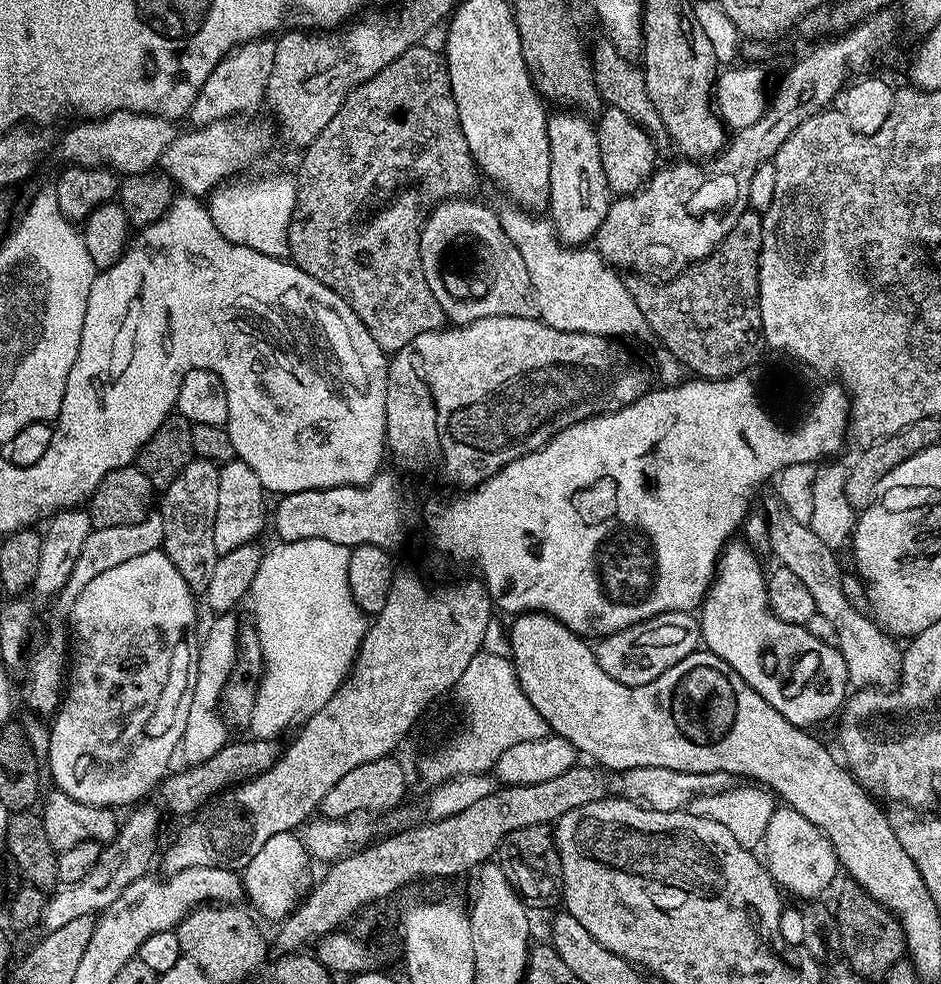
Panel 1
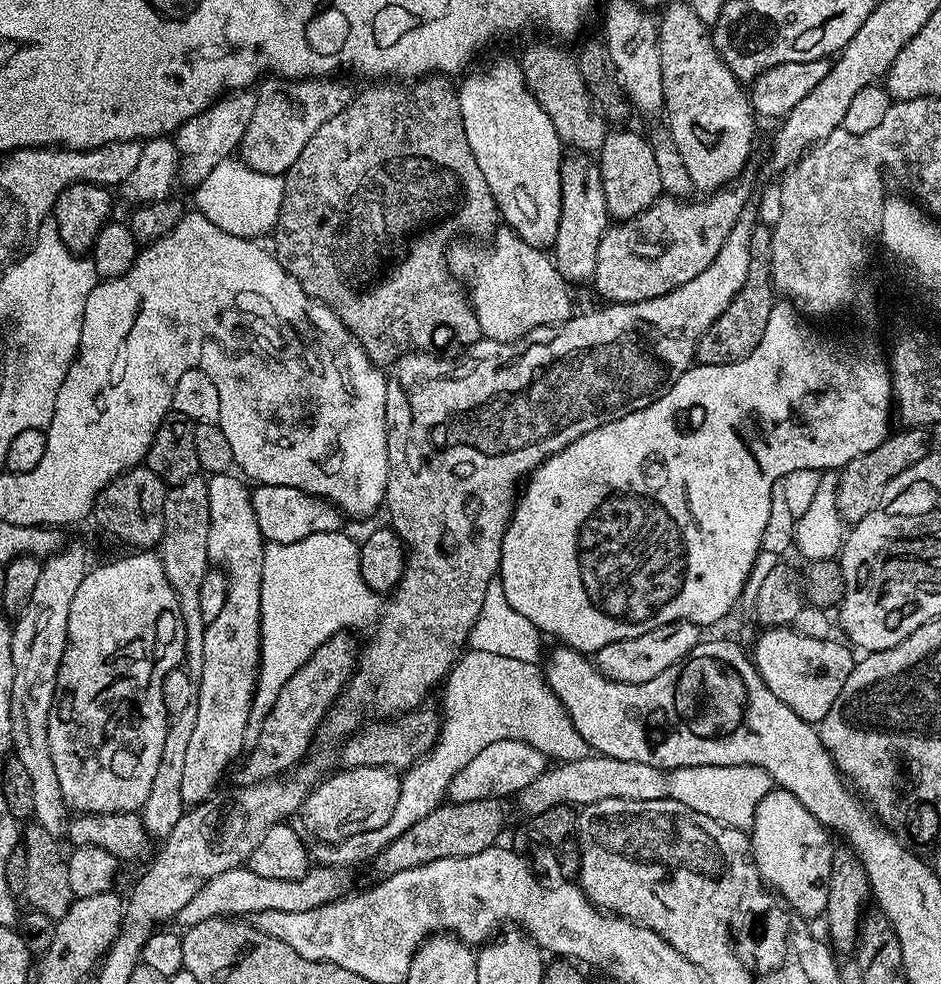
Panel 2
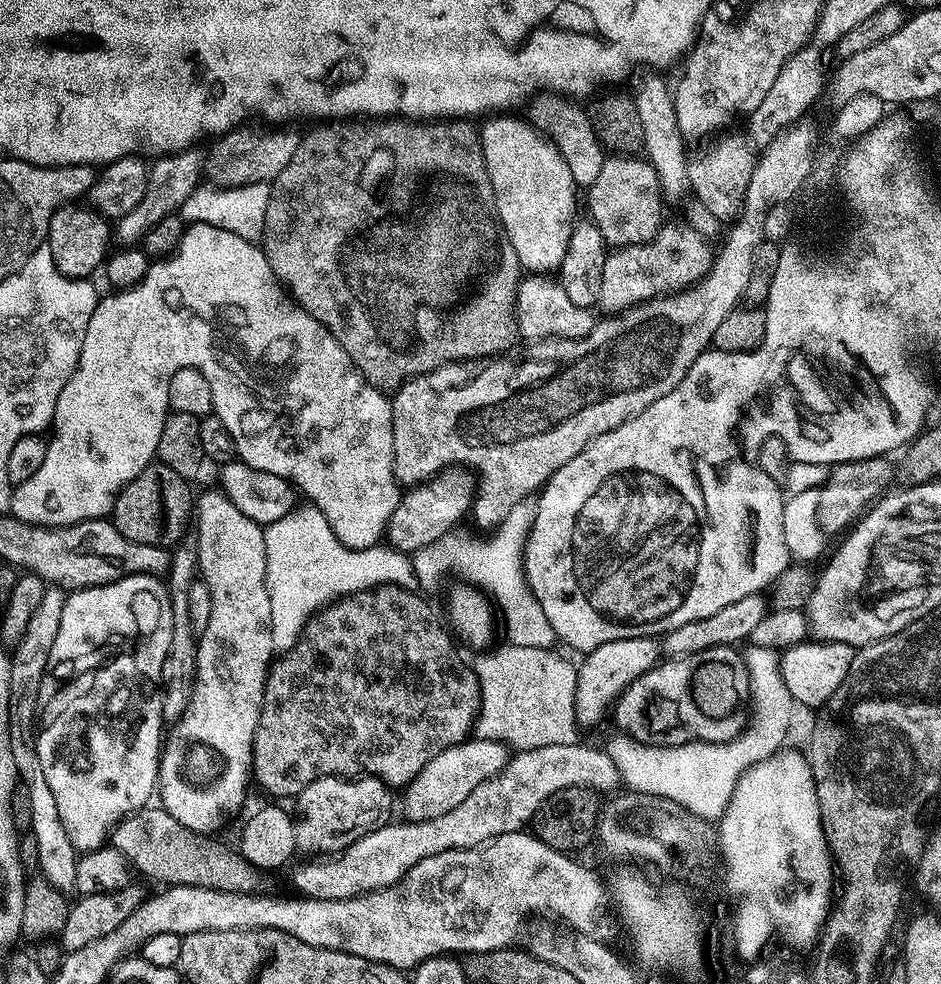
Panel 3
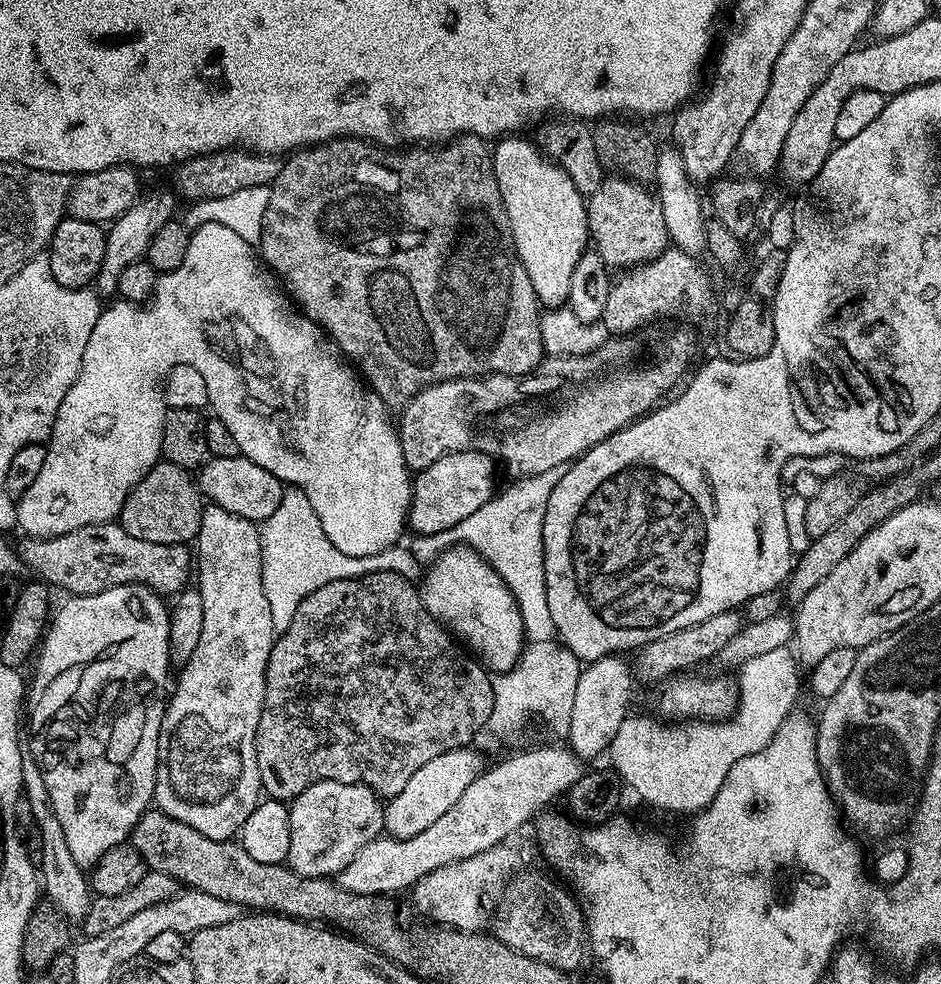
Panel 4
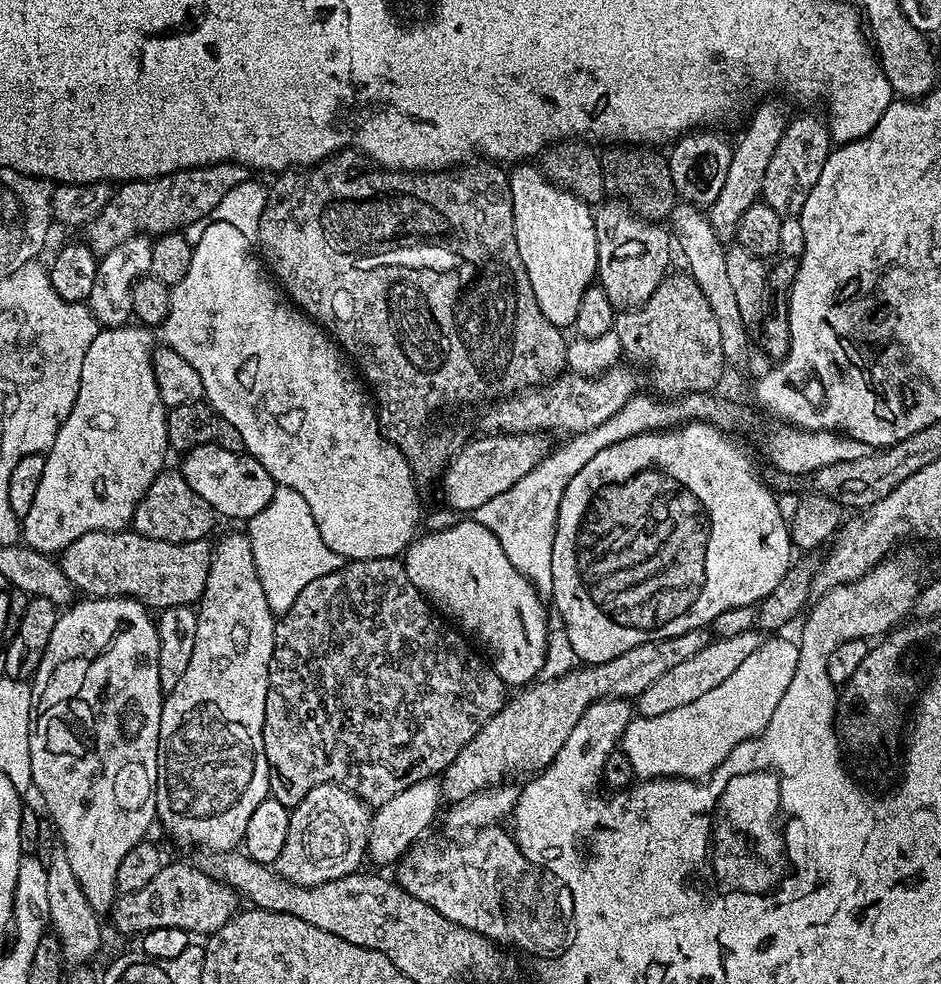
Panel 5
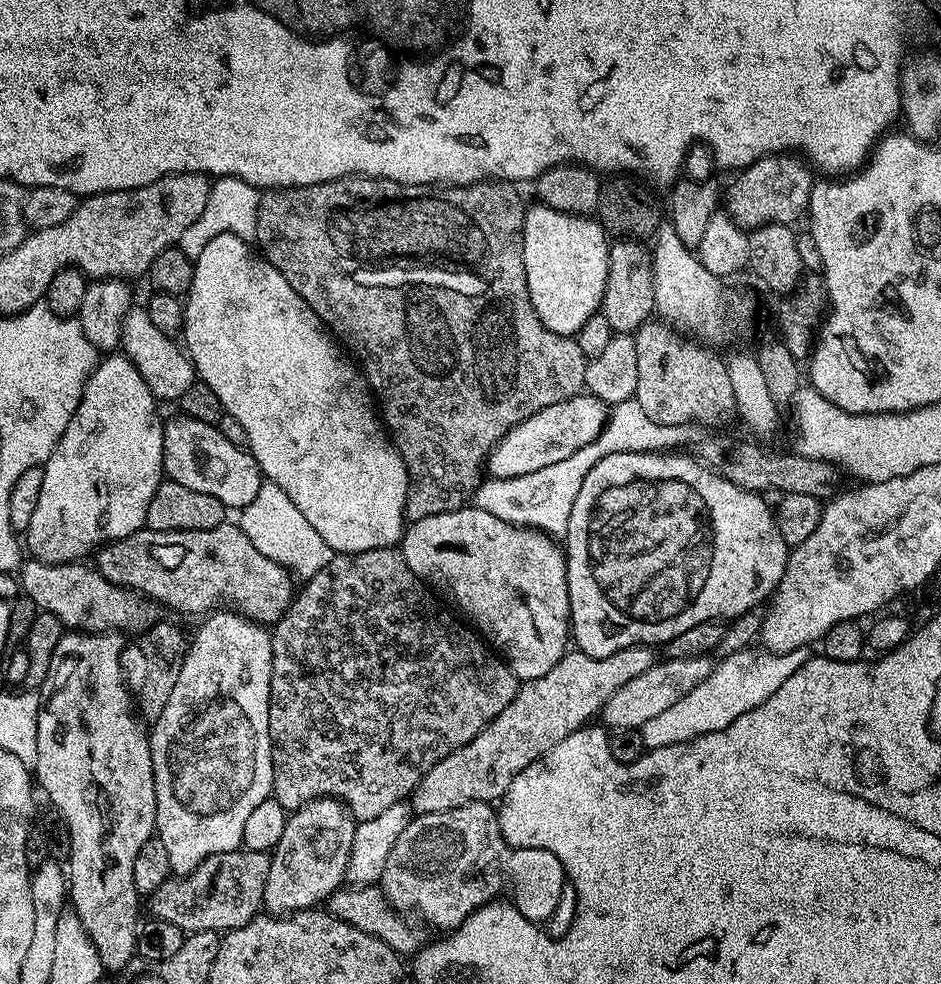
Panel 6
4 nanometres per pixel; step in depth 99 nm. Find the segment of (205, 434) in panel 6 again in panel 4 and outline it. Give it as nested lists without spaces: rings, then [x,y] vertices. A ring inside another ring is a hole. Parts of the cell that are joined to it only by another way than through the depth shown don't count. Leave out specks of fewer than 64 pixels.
[[[242,455],[234,458],[212,456],[205,460],[198,469],[198,487],[211,503],[253,522],[263,522],[270,518],[270,514],[278,510],[278,502],[282,502],[286,491],[283,480],[270,474],[270,470],[262,470],[262,466],[250,462]]]

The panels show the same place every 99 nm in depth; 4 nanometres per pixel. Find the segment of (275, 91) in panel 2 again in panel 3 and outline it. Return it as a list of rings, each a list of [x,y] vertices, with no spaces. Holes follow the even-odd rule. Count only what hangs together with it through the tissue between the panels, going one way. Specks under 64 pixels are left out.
[[[248,127],[233,128],[231,132],[226,132],[223,136],[219,137],[213,143],[216,145],[212,149],[207,149],[206,176],[211,183],[219,184],[221,188],[237,188],[247,184],[268,184],[278,174],[282,174],[282,170],[286,170],[290,158],[294,158],[294,150],[298,150],[300,145],[301,133],[299,131],[287,132],[284,128]]]

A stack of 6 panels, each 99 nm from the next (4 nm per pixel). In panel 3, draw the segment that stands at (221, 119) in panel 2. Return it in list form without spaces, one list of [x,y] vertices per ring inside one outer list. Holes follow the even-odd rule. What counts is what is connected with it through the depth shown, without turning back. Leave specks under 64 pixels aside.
[[[193,146],[184,148],[181,152],[174,152],[166,156],[161,156],[151,165],[148,173],[148,186],[146,194],[142,196],[142,202],[138,202],[138,206],[134,206],[134,210],[130,210],[130,214],[126,214],[120,220],[115,221],[114,236],[120,239],[119,243],[124,246],[132,246],[137,242],[143,241],[144,236],[156,223],[162,222],[168,215],[175,213],[182,202],[186,202],[186,198],[190,198],[190,194],[194,194],[194,190],[202,183],[202,177],[206,172],[206,156],[203,151],[199,152],[199,147]]]

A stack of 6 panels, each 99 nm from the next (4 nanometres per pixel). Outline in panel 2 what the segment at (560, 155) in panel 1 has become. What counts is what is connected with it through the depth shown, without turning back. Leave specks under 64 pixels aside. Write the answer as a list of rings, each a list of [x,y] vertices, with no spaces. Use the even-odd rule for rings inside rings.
[[[568,154],[561,159],[562,174],[562,214],[558,222],[558,234],[554,245],[554,263],[565,281],[580,284],[583,280],[591,281],[598,266],[598,242],[602,242],[604,229],[609,227],[610,217],[606,210],[606,194],[602,194],[600,165],[591,155]]]

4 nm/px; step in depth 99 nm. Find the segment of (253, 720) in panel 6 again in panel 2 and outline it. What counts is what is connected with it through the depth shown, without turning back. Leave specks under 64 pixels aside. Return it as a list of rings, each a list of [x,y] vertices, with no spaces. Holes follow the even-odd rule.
[[[231,471],[217,472],[207,477],[210,494],[210,542],[208,559],[228,579],[226,602],[214,622],[206,625],[202,642],[202,678],[196,703],[194,734],[186,749],[186,763],[182,773],[182,798],[185,805],[193,806],[207,800],[221,787],[220,779],[232,764],[232,759],[243,753],[248,730],[248,716],[252,713],[252,696],[260,674],[260,599],[262,598],[262,562],[266,541],[254,514],[249,485]]]

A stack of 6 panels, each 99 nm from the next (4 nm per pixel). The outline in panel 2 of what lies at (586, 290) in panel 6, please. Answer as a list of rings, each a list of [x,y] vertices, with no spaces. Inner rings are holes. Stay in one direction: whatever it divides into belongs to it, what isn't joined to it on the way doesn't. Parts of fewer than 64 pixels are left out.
[[[515,59],[496,60],[480,72],[471,72],[469,71],[463,77],[465,80],[459,81],[458,84],[462,126],[466,126],[470,150],[474,150],[474,158],[486,178],[486,186],[490,186],[490,194],[494,194],[499,219],[530,246],[541,250],[551,249],[556,242],[558,222],[562,214],[562,145],[558,130],[554,130],[554,122],[550,122],[546,110],[538,106],[534,94],[530,94],[519,63]]]

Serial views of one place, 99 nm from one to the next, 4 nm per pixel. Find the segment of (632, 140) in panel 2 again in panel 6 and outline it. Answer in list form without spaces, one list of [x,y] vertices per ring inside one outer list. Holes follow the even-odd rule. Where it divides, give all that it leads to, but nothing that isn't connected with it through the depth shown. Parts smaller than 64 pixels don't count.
[[[617,239],[608,249],[608,277],[600,312],[610,322],[613,333],[635,334],[653,319],[655,311],[651,251],[635,240]]]

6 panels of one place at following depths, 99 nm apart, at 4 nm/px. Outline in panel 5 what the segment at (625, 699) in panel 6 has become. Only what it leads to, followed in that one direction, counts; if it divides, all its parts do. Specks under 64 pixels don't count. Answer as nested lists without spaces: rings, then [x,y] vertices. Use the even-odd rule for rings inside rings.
[[[756,630],[738,634],[735,638],[713,639],[701,652],[694,654],[694,658],[674,666],[674,670],[662,674],[658,682],[654,682],[646,690],[642,690],[640,696],[635,697],[634,704],[640,711],[639,715],[647,717],[667,714],[670,710],[678,710],[678,706],[686,706],[686,702],[702,698],[702,694],[707,694],[708,691],[714,690],[714,686],[726,682],[726,678],[730,678],[730,674],[734,674],[734,670],[738,670],[738,666],[742,666],[742,662],[750,658],[754,650],[758,650],[761,642],[761,633]]]

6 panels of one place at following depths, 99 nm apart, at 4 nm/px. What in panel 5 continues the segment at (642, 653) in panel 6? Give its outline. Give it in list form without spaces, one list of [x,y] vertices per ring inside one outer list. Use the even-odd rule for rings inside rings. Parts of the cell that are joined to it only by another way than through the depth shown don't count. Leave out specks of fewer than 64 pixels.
[[[695,628],[686,634],[642,642],[642,646],[634,646],[626,650],[626,654],[618,654],[618,658],[610,658],[610,662],[577,666],[575,670],[562,674],[557,680],[541,679],[533,686],[517,691],[520,693],[513,700],[511,697],[505,703],[504,709],[494,714],[494,718],[490,718],[490,722],[486,722],[486,726],[482,726],[482,730],[478,730],[478,734],[474,734],[474,738],[466,742],[466,746],[462,746],[458,758],[454,758],[454,762],[448,764],[447,770],[442,774],[443,799],[448,802],[465,800],[474,794],[484,792],[487,788],[495,788],[505,783],[512,778],[508,776],[514,775],[515,772],[539,773],[547,768],[548,763],[558,754],[558,750],[562,750],[566,738],[570,738],[570,730],[578,726],[578,718],[582,718],[582,714],[589,708],[601,702],[608,702],[604,700],[624,700],[627,696],[629,698],[640,696],[642,690],[658,682],[662,674],[667,674],[670,670],[674,670],[674,666],[694,658],[694,654],[701,652],[709,643],[709,633],[704,628]]]

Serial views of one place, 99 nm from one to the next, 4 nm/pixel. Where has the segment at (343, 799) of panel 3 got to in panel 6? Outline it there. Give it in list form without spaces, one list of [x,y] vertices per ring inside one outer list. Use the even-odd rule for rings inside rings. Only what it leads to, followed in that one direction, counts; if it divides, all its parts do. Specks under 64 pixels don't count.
[[[331,798],[309,800],[301,808],[295,809],[286,822],[286,830],[282,830],[282,838],[278,838],[278,846],[270,853],[272,861],[270,874],[266,877],[263,911],[278,917],[300,912],[303,908],[323,905],[345,883],[357,823],[356,817],[349,812],[346,805]]]

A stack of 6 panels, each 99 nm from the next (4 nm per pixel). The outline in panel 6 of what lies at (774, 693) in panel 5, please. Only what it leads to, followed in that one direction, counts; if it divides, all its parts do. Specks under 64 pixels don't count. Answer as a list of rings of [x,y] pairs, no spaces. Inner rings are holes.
[[[799,648],[789,652],[754,651],[747,650],[734,653],[733,656],[723,657],[719,661],[721,664],[717,663],[711,674],[698,686],[694,686],[694,690],[690,690],[690,694],[678,698],[678,702],[674,702],[674,706],[662,710],[662,714],[657,714],[655,718],[650,718],[650,722],[643,724],[638,731],[644,739],[645,749],[651,750],[653,748],[665,748],[671,744],[685,744],[687,740],[693,740],[711,732],[722,731],[723,728],[730,726],[742,714],[762,706],[766,702],[766,698],[770,698],[770,694],[774,694],[774,690],[778,690],[778,686],[782,686],[782,682],[786,682],[790,678],[790,674],[801,671],[810,660],[808,648]]]

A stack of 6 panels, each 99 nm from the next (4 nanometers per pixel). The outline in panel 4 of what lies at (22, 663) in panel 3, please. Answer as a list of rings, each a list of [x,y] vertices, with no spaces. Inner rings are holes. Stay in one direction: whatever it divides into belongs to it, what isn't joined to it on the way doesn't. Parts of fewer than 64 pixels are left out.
[[[25,758],[22,762],[22,778],[24,779],[23,795],[33,804],[36,819],[34,828],[40,831],[40,856],[38,852],[38,871],[42,877],[42,892],[47,903],[57,908],[70,922],[82,922],[90,910],[94,893],[85,869],[74,862],[70,854],[70,846],[66,846],[66,834],[62,834],[62,826],[54,814],[52,805],[48,803],[48,791],[44,775],[40,773],[40,765],[35,759]]]

